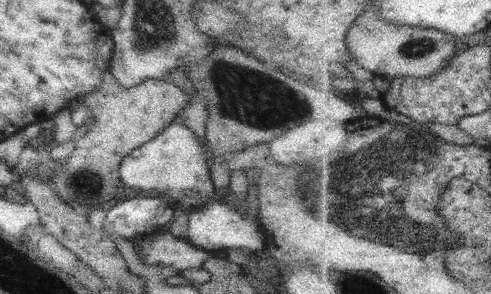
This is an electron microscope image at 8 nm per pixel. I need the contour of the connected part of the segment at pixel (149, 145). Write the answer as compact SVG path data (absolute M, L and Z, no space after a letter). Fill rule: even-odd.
M182 111L178 112L162 132L122 158L119 162L119 179L128 188L149 191L153 196L167 195L193 212L201 203L209 200L214 186L206 167L202 142L182 123L184 119Z

